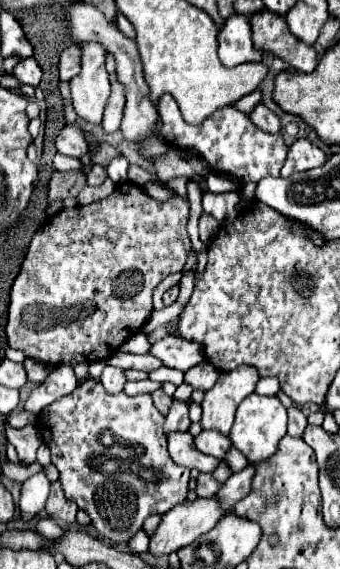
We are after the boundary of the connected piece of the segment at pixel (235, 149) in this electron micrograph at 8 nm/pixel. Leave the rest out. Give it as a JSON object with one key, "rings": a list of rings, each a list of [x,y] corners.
{"rings":[[[162,95],[158,101],[158,117],[160,117],[160,137],[164,137],[172,147],[190,149],[200,153],[212,171],[226,173],[234,177],[240,185],[254,181],[258,183],[264,177],[278,177],[284,165],[288,147],[282,135],[268,135],[252,125],[250,117],[236,107],[222,107],[210,115],[210,119],[200,125],[188,125],[178,109],[178,103],[172,95]]]}

